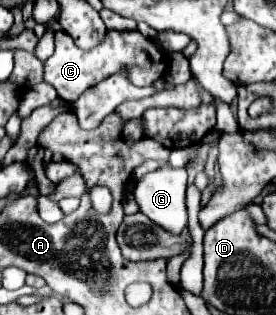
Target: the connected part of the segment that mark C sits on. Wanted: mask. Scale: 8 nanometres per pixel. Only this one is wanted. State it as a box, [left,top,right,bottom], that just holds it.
[44,32,166,102]

